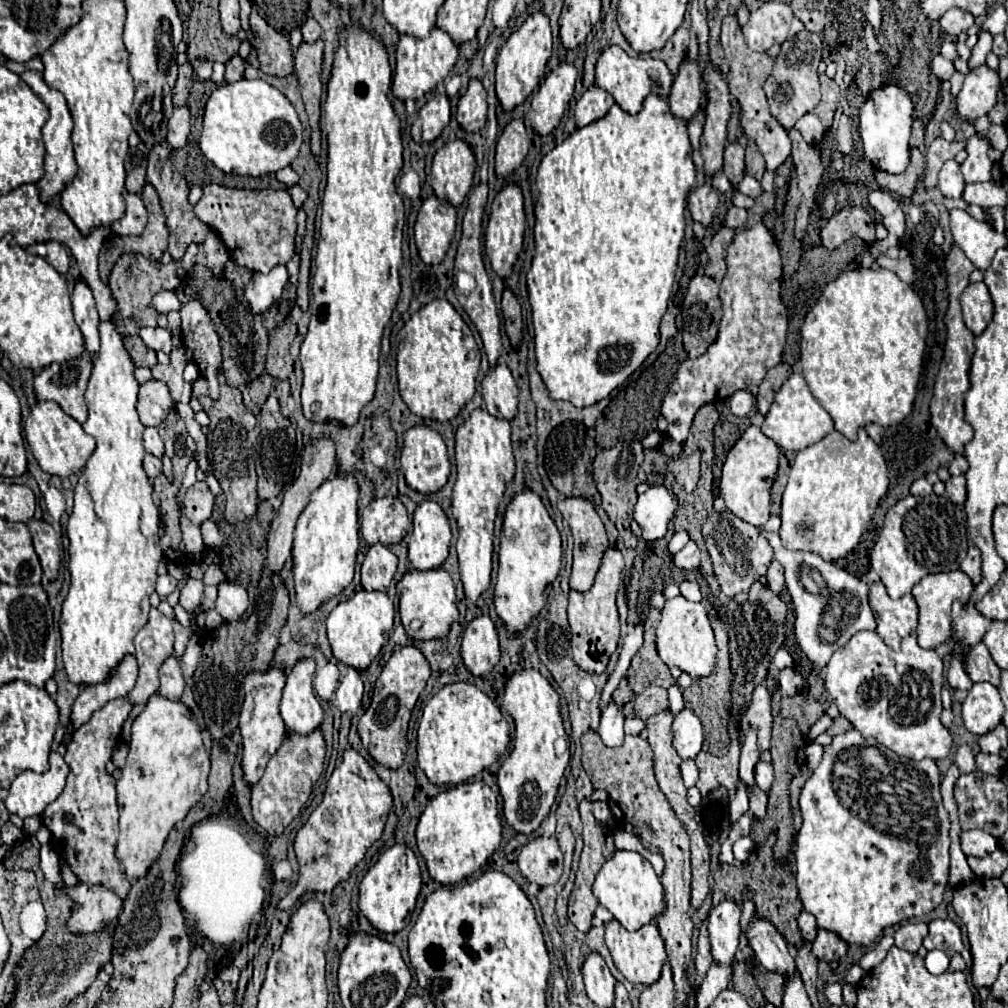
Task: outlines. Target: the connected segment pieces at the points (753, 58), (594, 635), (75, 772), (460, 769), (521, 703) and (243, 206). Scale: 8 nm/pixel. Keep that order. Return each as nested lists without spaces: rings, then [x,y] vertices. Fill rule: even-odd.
[[[727,16],[723,20],[723,26],[721,26],[721,44],[723,44],[723,50],[727,54],[727,62],[729,62],[729,74],[727,74],[729,92],[741,104],[741,128],[757,144],[761,156],[767,162],[767,170],[775,172],[775,168],[779,164],[783,164],[789,158],[789,154],[791,154],[789,134],[773,118],[773,114],[769,112],[769,104],[767,104],[767,98],[765,98],[765,92],[763,92],[763,84],[765,84],[767,76],[771,74],[771,68],[773,68],[775,60],[769,58],[765,52],[753,52],[753,50],[747,48],[735,16]]]
[[[607,548],[603,554],[601,568],[595,576],[595,584],[587,592],[569,592],[569,626],[571,626],[571,648],[573,648],[573,658],[579,668],[587,672],[601,674],[605,672],[611,654],[617,648],[619,642],[619,614],[615,606],[615,596],[619,590],[619,578],[621,570],[625,566],[623,554],[617,548]]]
[[[125,698],[107,702],[107,706],[95,710],[81,728],[75,730],[71,744],[65,752],[65,762],[71,772],[61,796],[47,806],[41,820],[43,826],[51,830],[51,846],[57,850],[61,864],[69,866],[77,876],[77,882],[89,886],[103,886],[125,898],[131,890],[131,880],[127,878],[121,862],[115,856],[117,846],[117,800],[115,800],[115,780],[107,774],[105,764],[111,760],[111,750],[121,738],[121,726],[131,712],[131,704]]]
[[[457,682],[441,688],[423,708],[417,730],[417,762],[431,784],[451,786],[465,782],[505,754],[509,748],[509,726],[493,700],[473,684]]]
[[[523,670],[523,672],[517,672],[509,678],[509,682],[505,686],[503,706],[515,722],[513,750],[497,772],[497,786],[499,786],[501,798],[503,798],[503,816],[515,832],[531,834],[547,818],[547,814],[555,802],[559,782],[561,782],[563,772],[569,764],[569,736],[565,734],[561,712],[559,712],[559,694],[537,670]]]
[[[209,184],[203,188],[203,198],[195,204],[195,214],[207,226],[211,226],[225,242],[231,252],[231,258],[249,268],[249,270],[271,270],[271,266],[287,264],[295,254],[295,234],[297,234],[297,208],[291,202],[287,190],[241,190],[241,188],[227,188]]]

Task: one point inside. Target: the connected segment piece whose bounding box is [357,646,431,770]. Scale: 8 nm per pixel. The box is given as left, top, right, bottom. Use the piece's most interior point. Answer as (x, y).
(382, 729)

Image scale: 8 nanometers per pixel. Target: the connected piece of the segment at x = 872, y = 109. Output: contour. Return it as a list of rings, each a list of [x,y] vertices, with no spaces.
[[[881,86],[871,92],[865,106],[861,108],[859,134],[863,142],[865,158],[883,172],[901,174],[909,166],[909,134],[911,134],[911,96],[899,86]]]

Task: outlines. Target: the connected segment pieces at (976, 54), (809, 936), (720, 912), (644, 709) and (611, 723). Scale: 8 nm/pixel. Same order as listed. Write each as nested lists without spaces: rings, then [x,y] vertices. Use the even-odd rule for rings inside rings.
[[[979,30],[979,40],[969,58],[969,66],[981,66],[985,62],[985,56],[991,52],[991,42],[993,42],[993,36],[987,30]]]
[[[803,910],[803,912],[799,914],[797,922],[799,922],[799,930],[801,930],[801,936],[803,936],[807,942],[813,942],[813,940],[815,940],[815,934],[817,934],[815,918]]]
[[[733,900],[719,902],[709,912],[709,940],[713,962],[731,964],[741,936],[741,906]]]
[[[649,686],[635,700],[635,716],[641,720],[647,720],[663,710],[667,710],[667,690],[663,688]]]
[[[611,700],[601,712],[601,724],[597,728],[605,746],[621,746],[623,744],[623,712]]]

